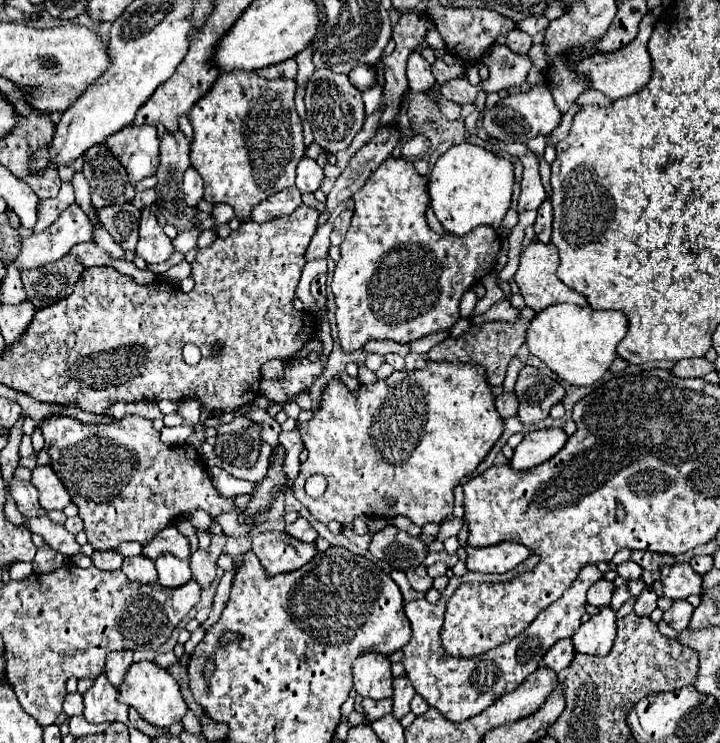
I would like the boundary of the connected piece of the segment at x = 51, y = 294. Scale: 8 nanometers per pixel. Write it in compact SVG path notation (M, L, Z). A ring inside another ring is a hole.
M66 255L60 261L34 271L26 271L22 275L22 281L28 293L28 301L32 301L36 309L42 309L68 297L74 291L74 285L82 271L84 265L74 255Z

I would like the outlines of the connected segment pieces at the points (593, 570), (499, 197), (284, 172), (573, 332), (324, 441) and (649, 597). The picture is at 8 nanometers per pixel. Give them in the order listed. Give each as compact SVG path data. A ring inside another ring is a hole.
M596 565L582 567L578 577L572 581L572 587L564 591L564 597L560 597L556 603L546 607L520 635L510 639L508 643L486 651L478 657L452 657L444 651L440 643L440 629L444 621L446 601L456 591L456 587L464 581L486 581L484 573L468 571L462 577L452 577L448 587L442 591L442 597L438 603L428 603L426 599L410 601L404 605L404 613L412 623L412 639L402 649L404 651L404 667L406 675L412 681L418 695L422 695L428 705L436 707L444 717L450 721L466 721L484 709L488 709L496 699L500 699L504 693L514 691L530 673L534 673L546 655L546 651L564 637L572 637L576 629L580 627L580 617L584 615L586 605L586 591L590 585L594 585L598 579L602 579L602 573Z
M466 141L452 145L440 155L428 177L432 209L442 227L454 235L464 235L478 225L492 225L496 229L510 207L512 187L514 165L508 159Z
M234 71L234 73L220 73L220 77L212 85L212 89L200 101L196 101L196 105L188 113L188 119L192 121L192 129L194 129L194 143L190 145L190 159L192 159L192 167L204 179L204 199L206 201L210 201L210 203L228 203L228 205L234 207L236 217L246 219L256 203L260 203L260 201L268 199L270 195L274 195L278 191L284 191L284 189L294 185L296 165L304 157L304 133L302 133L302 121L300 121L298 113L294 111L294 93L296 93L296 81L292 81L292 79L274 79L274 81L270 81L270 79L258 77L256 73L250 73L250 71Z
M552 305L540 311L528 327L526 343L530 353L540 357L562 381L572 385L592 385L618 357L616 347L628 331L628 319L622 311L596 311L578 305Z
M430 361L424 369L394 371L388 379L380 379L374 385L360 385L358 399L340 379L334 379L322 395L320 411L308 423L296 425L308 449L308 459L300 465L300 475L294 481L294 495L320 523L336 519L348 525L356 515L404 515L420 527L426 523L440 523L452 515L454 485L458 485L462 477L474 473L504 431L504 421L494 401L496 397L492 385L484 379L484 371L470 363ZM314 473L322 473L328 481L324 495L318 499L310 499L304 493L304 483Z
M648 585L640 595L638 595L638 599L634 601L634 613L636 615L640 615L640 617L644 617L644 615L650 615L654 609L656 609L656 593L652 591L652 587Z

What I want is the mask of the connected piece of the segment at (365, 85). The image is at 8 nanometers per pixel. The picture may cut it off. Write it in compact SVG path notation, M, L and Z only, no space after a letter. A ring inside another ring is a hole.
M362 63L360 67L354 67L348 73L348 77L360 91L366 91L366 89L370 89L376 83L376 69L372 65L364 65Z

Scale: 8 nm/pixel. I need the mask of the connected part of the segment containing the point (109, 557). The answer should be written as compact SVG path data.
M94 551L92 555L92 563L98 567L98 569L120 569L122 567L122 561L124 557L116 551Z

